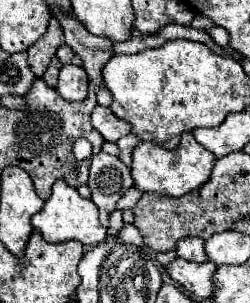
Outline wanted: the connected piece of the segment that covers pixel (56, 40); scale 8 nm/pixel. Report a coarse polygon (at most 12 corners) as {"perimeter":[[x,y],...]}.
{"perimeter":[[52,16],[44,36],[28,50],[34,76],[44,72],[64,34]]}

